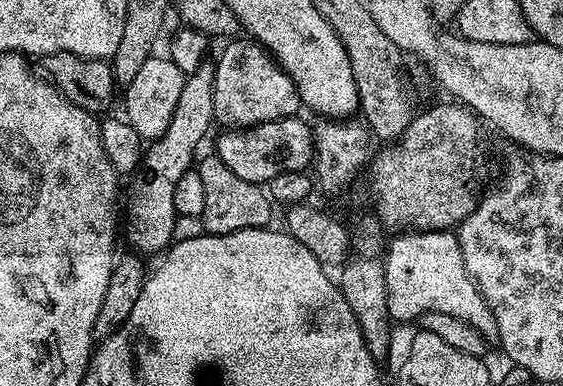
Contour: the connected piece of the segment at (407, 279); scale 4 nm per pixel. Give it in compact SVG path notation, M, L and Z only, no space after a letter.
M402 230L397 233L394 241L389 241L384 252L386 266L386 297L391 321L417 321L425 312L436 314L452 314L452 318L460 318L460 322L468 322L472 330L480 330L487 342L497 341L498 327L496 314L488 306L488 302L480 294L474 280L464 266L464 254L460 254L460 242L453 231L420 232L417 230Z

